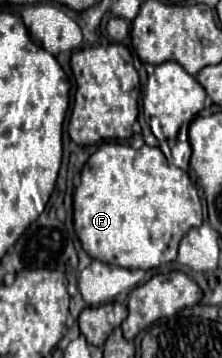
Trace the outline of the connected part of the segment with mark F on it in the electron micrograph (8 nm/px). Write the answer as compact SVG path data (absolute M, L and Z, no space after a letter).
M104 141L81 170L81 184L75 190L73 198L73 222L81 246L91 258L127 270L149 270L177 258L177 246L181 238L193 226L199 226L203 222L203 214L195 184L183 170L169 164L157 146L145 144L143 148L135 150L126 143Z

